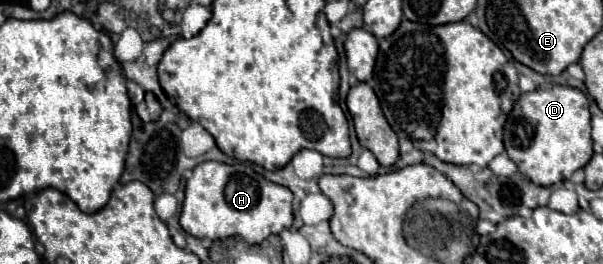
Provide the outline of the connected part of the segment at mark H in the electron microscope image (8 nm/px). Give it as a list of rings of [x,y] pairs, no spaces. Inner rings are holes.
[[[201,162],[185,182],[185,200],[179,224],[195,238],[223,240],[241,236],[247,244],[261,244],[267,236],[279,234],[293,222],[293,194],[289,188],[265,180],[247,164]]]

